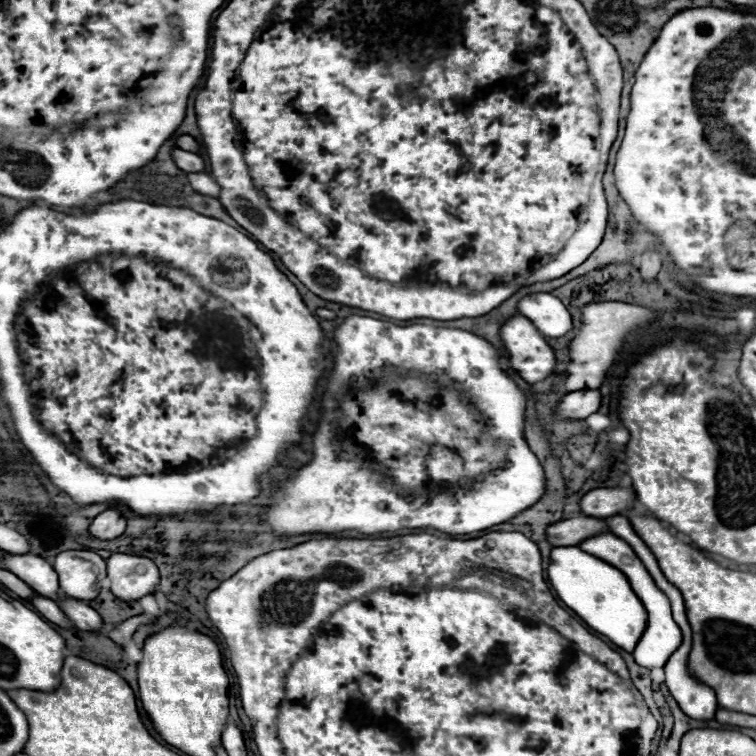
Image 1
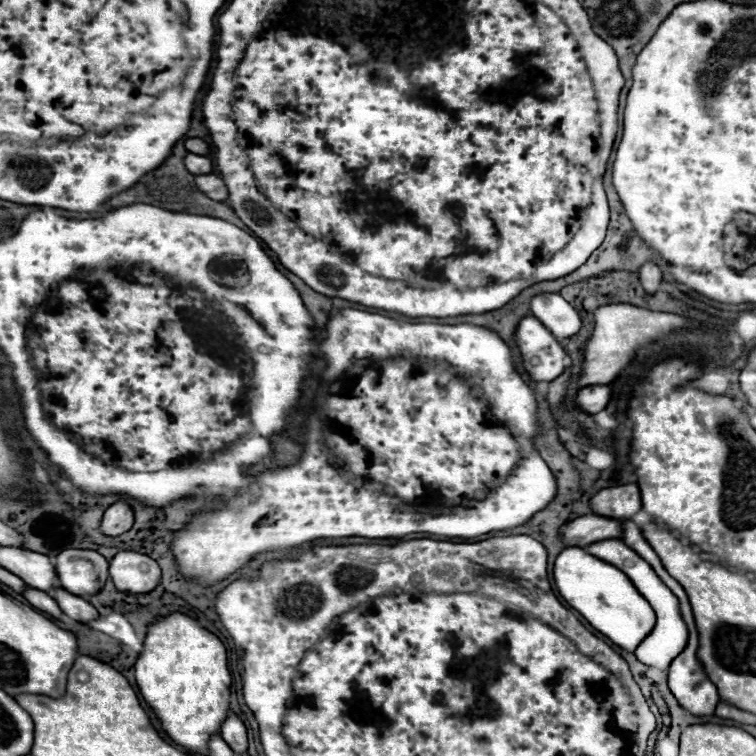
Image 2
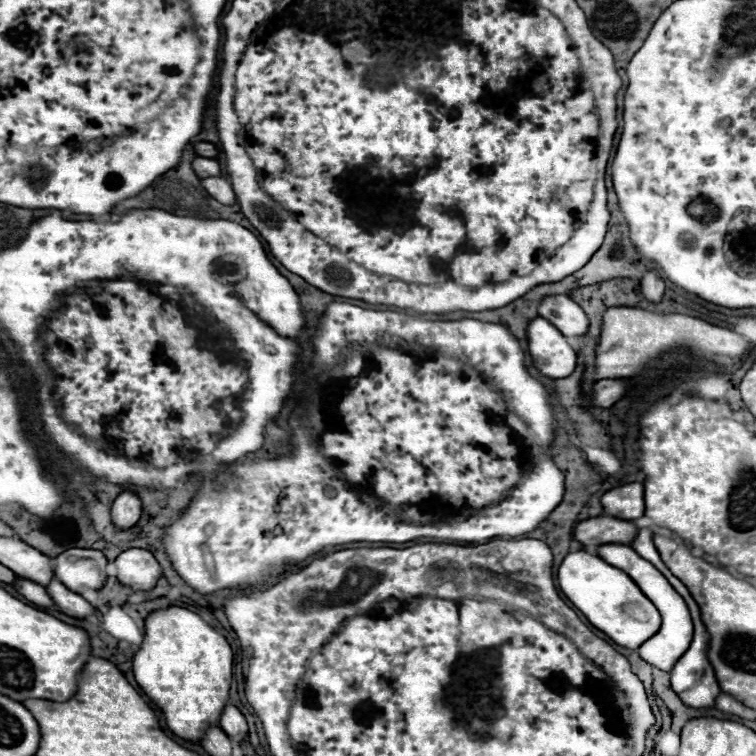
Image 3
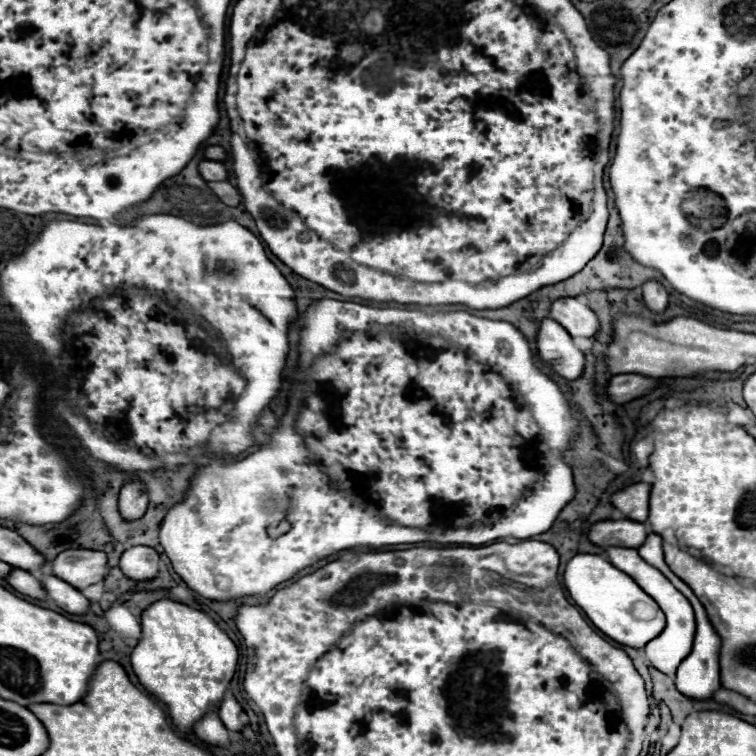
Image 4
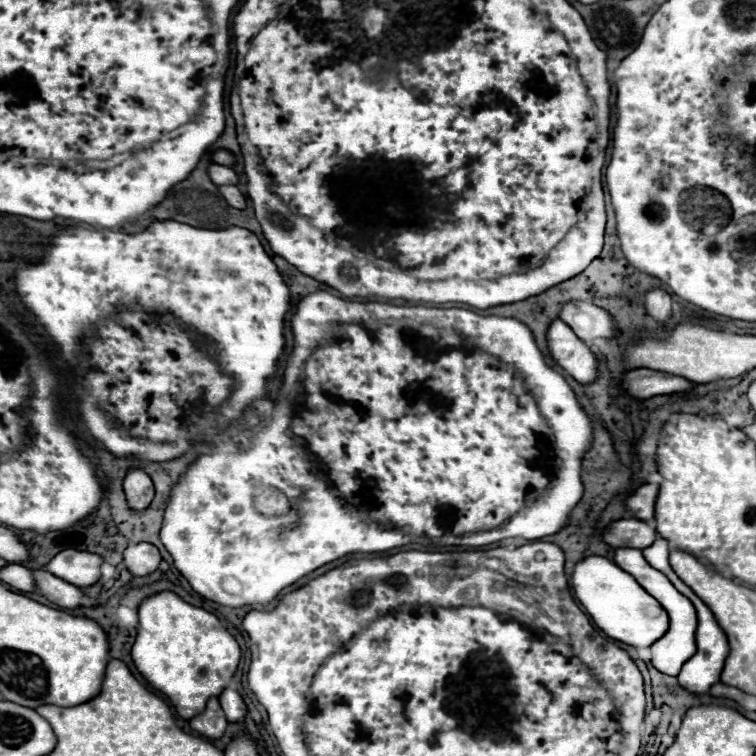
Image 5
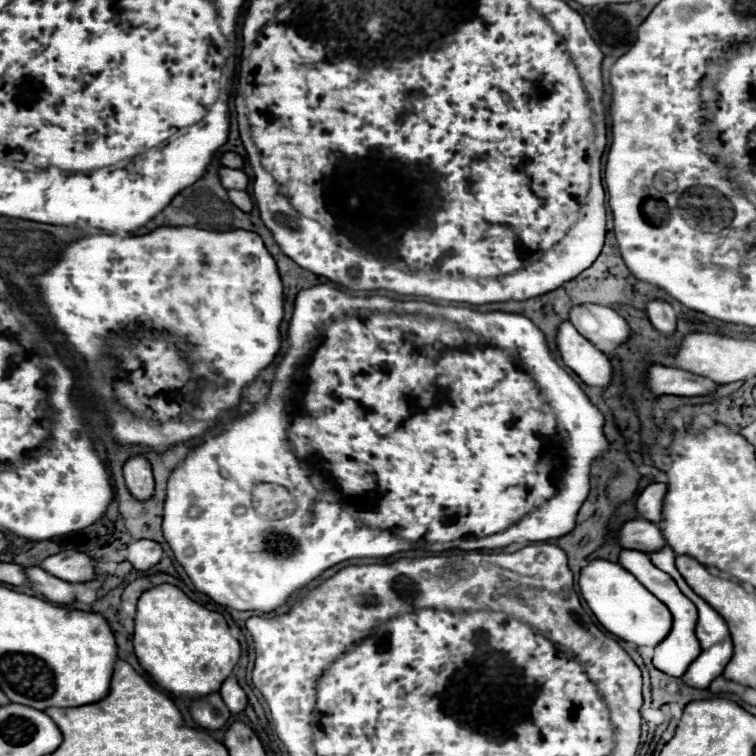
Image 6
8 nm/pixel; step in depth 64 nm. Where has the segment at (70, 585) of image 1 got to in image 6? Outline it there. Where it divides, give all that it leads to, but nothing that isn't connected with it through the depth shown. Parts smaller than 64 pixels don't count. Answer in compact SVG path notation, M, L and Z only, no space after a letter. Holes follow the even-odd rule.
M60 552L48 556L42 564L42 570L64 580L64 582L88 582L94 580L92 558L82 552Z

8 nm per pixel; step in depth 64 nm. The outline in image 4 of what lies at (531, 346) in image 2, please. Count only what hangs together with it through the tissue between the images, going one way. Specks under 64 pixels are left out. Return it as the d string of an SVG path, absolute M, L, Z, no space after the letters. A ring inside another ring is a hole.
M550 318L544 320L538 330L538 354L556 374L568 380L580 378L586 366L584 352L578 350L572 342L572 336Z

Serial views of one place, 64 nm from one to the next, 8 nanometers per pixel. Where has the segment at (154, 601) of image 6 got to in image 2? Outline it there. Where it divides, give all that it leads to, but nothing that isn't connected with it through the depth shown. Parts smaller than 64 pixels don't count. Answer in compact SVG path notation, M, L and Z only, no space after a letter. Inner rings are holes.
M182 612L168 614L160 620L154 620L148 626L144 650L138 656L134 670L136 670L136 684L146 704L160 718L166 734L192 754L208 754L208 738L220 730L220 724L224 722L228 714L228 702L230 702L232 676L228 668L228 652L222 640L210 630L202 628L188 614L182 614Z

